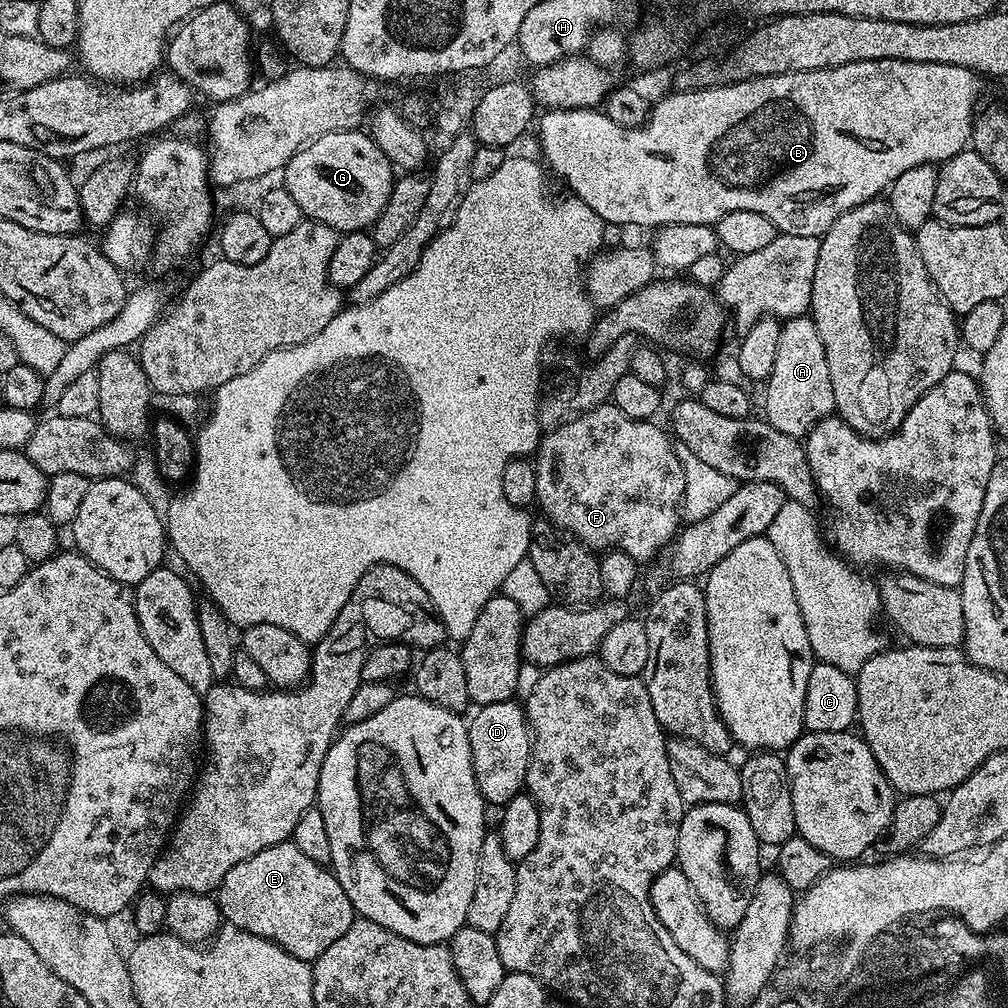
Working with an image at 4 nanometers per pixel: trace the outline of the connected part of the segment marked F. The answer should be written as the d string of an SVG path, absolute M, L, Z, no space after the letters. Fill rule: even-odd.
M611 402L599 404L590 412L573 415L560 427L545 431L534 453L535 503L544 511L543 519L575 536L590 549L625 552L637 562L652 560L656 555L657 559L682 527L686 490L682 462L669 433L665 429L664 432L652 420L626 418L626 414Z

